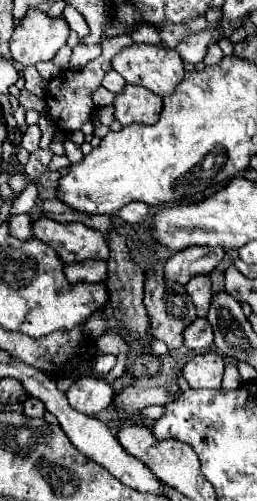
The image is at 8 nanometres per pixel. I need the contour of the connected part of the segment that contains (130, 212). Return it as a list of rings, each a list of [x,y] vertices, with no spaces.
[[[130,202],[118,214],[128,224],[140,224],[148,216],[148,206],[144,206],[144,202]]]

